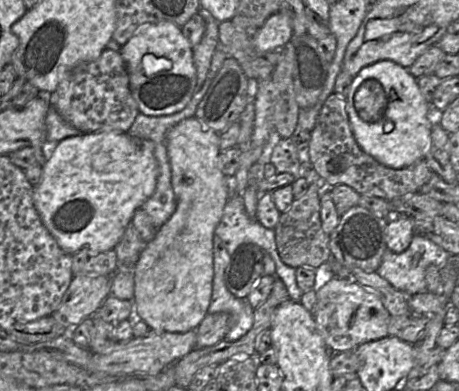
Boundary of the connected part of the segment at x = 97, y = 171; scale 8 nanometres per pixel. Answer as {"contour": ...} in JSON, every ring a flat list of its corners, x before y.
{"contour":[[122,131,81,133,50,147,43,162,41,179,34,187,33,202,42,223,64,251,71,255,81,249,105,252,115,248,135,211,153,195,157,175,152,141,133,138]]}

